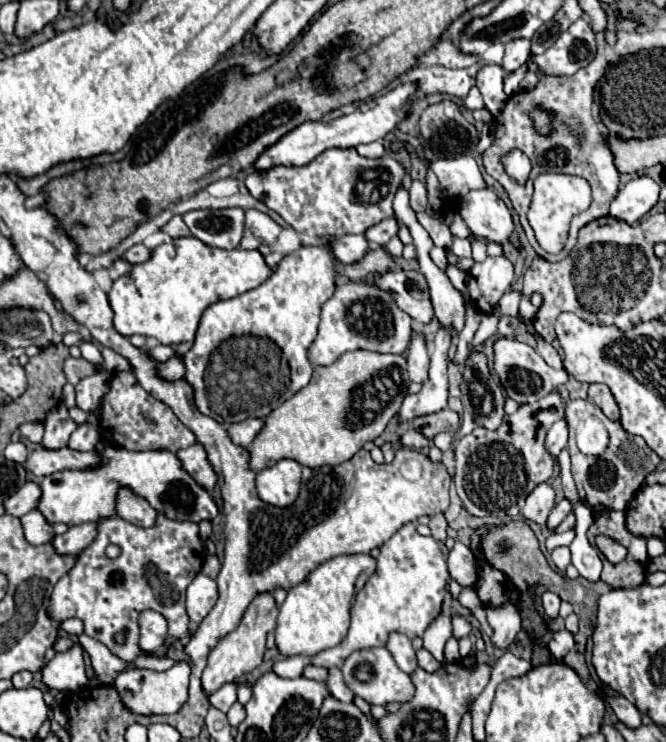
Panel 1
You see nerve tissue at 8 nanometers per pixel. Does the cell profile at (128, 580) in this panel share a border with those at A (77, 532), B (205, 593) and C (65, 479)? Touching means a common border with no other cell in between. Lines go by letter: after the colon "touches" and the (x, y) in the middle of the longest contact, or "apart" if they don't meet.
A: touches (92, 541)
B: touches (185, 599)
C: touches (176, 521)

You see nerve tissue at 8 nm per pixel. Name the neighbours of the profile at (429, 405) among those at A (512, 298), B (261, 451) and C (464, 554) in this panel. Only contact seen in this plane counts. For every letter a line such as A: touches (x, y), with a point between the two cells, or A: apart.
A: apart
B: touches (401, 404)
C: apart

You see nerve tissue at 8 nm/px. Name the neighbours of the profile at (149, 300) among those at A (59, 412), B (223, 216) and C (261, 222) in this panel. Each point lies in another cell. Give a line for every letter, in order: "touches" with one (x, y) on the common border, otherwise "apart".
A: apart
B: touches (212, 245)
C: touches (248, 249)

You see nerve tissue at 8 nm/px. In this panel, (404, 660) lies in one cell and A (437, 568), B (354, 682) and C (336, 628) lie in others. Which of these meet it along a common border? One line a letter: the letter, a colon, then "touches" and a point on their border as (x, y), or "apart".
A: touches (398, 632)
B: touches (394, 661)
C: apart

